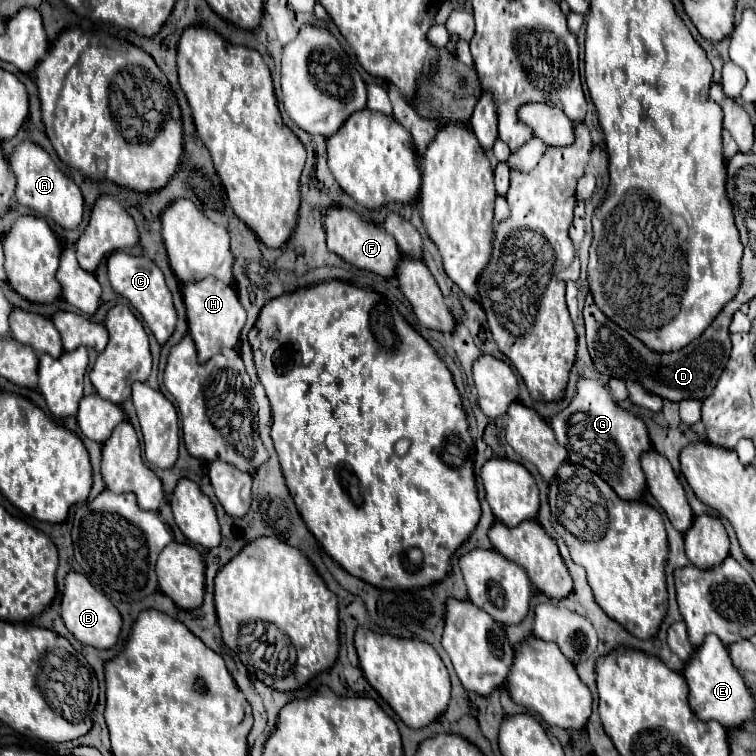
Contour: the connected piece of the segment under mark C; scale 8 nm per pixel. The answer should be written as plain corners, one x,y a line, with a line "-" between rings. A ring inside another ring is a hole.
116,251
108,257
108,279
114,291
126,297
134,305
134,309
142,315
142,319
146,321
158,343
164,345
172,335
172,331
176,329
176,309
172,303
172,295
164,283
164,275
156,267
156,263
148,261
146,257
136,257
124,251

